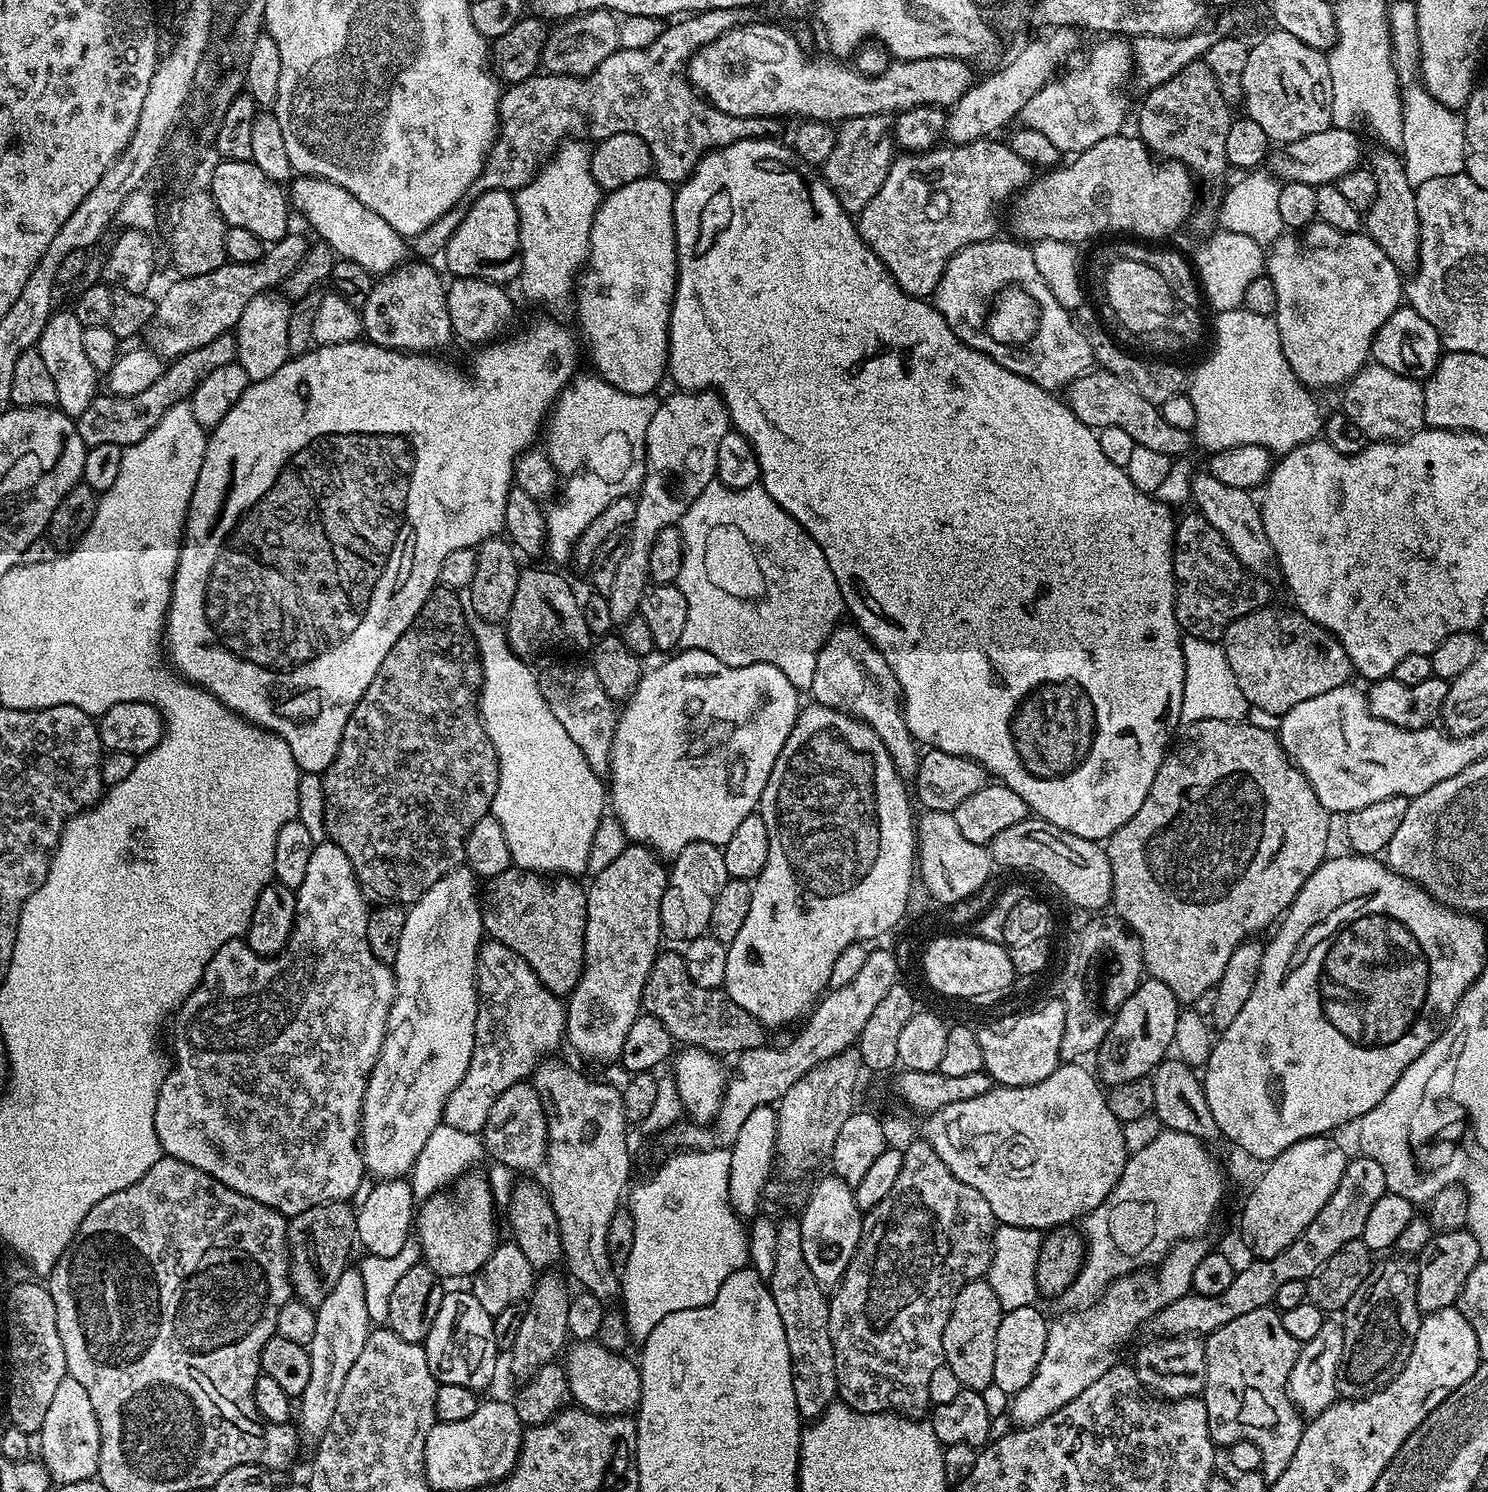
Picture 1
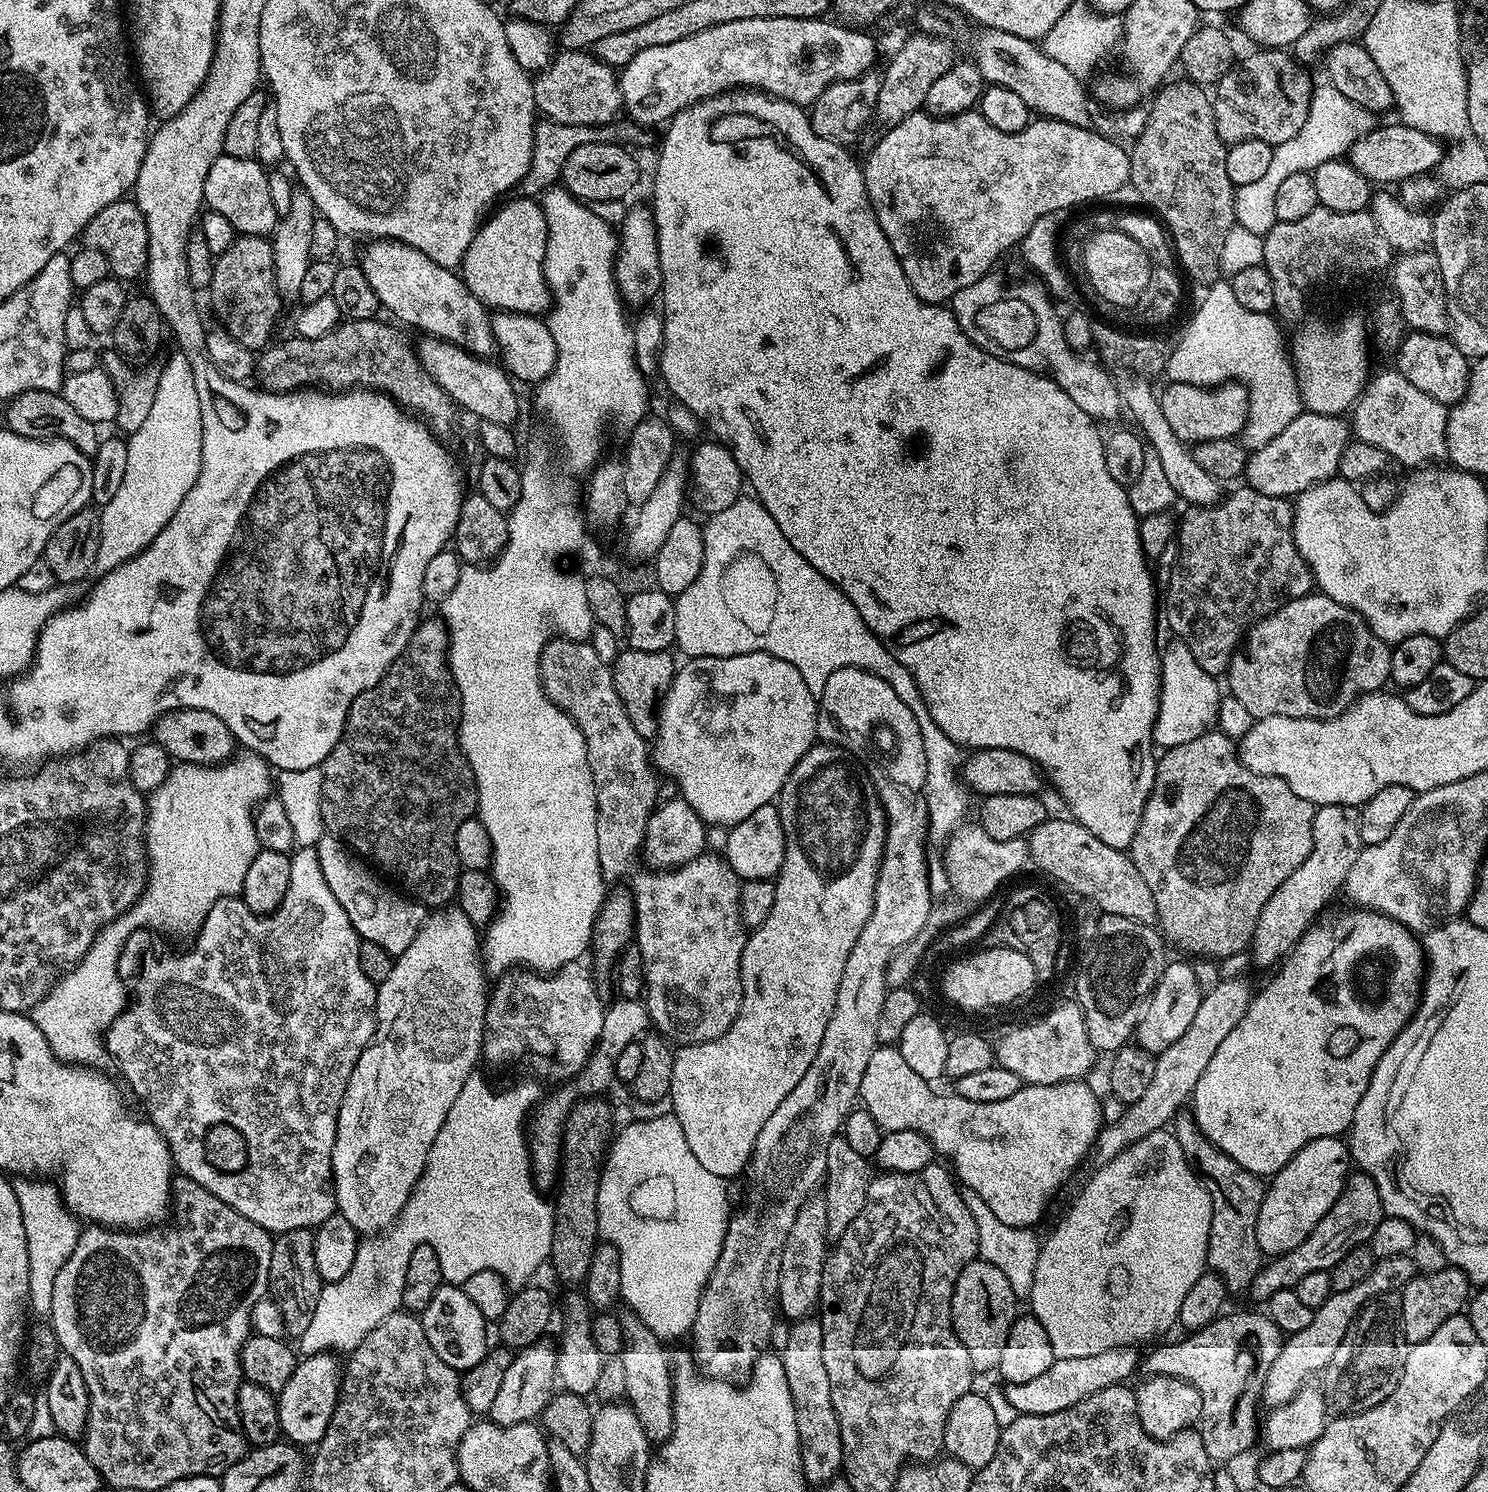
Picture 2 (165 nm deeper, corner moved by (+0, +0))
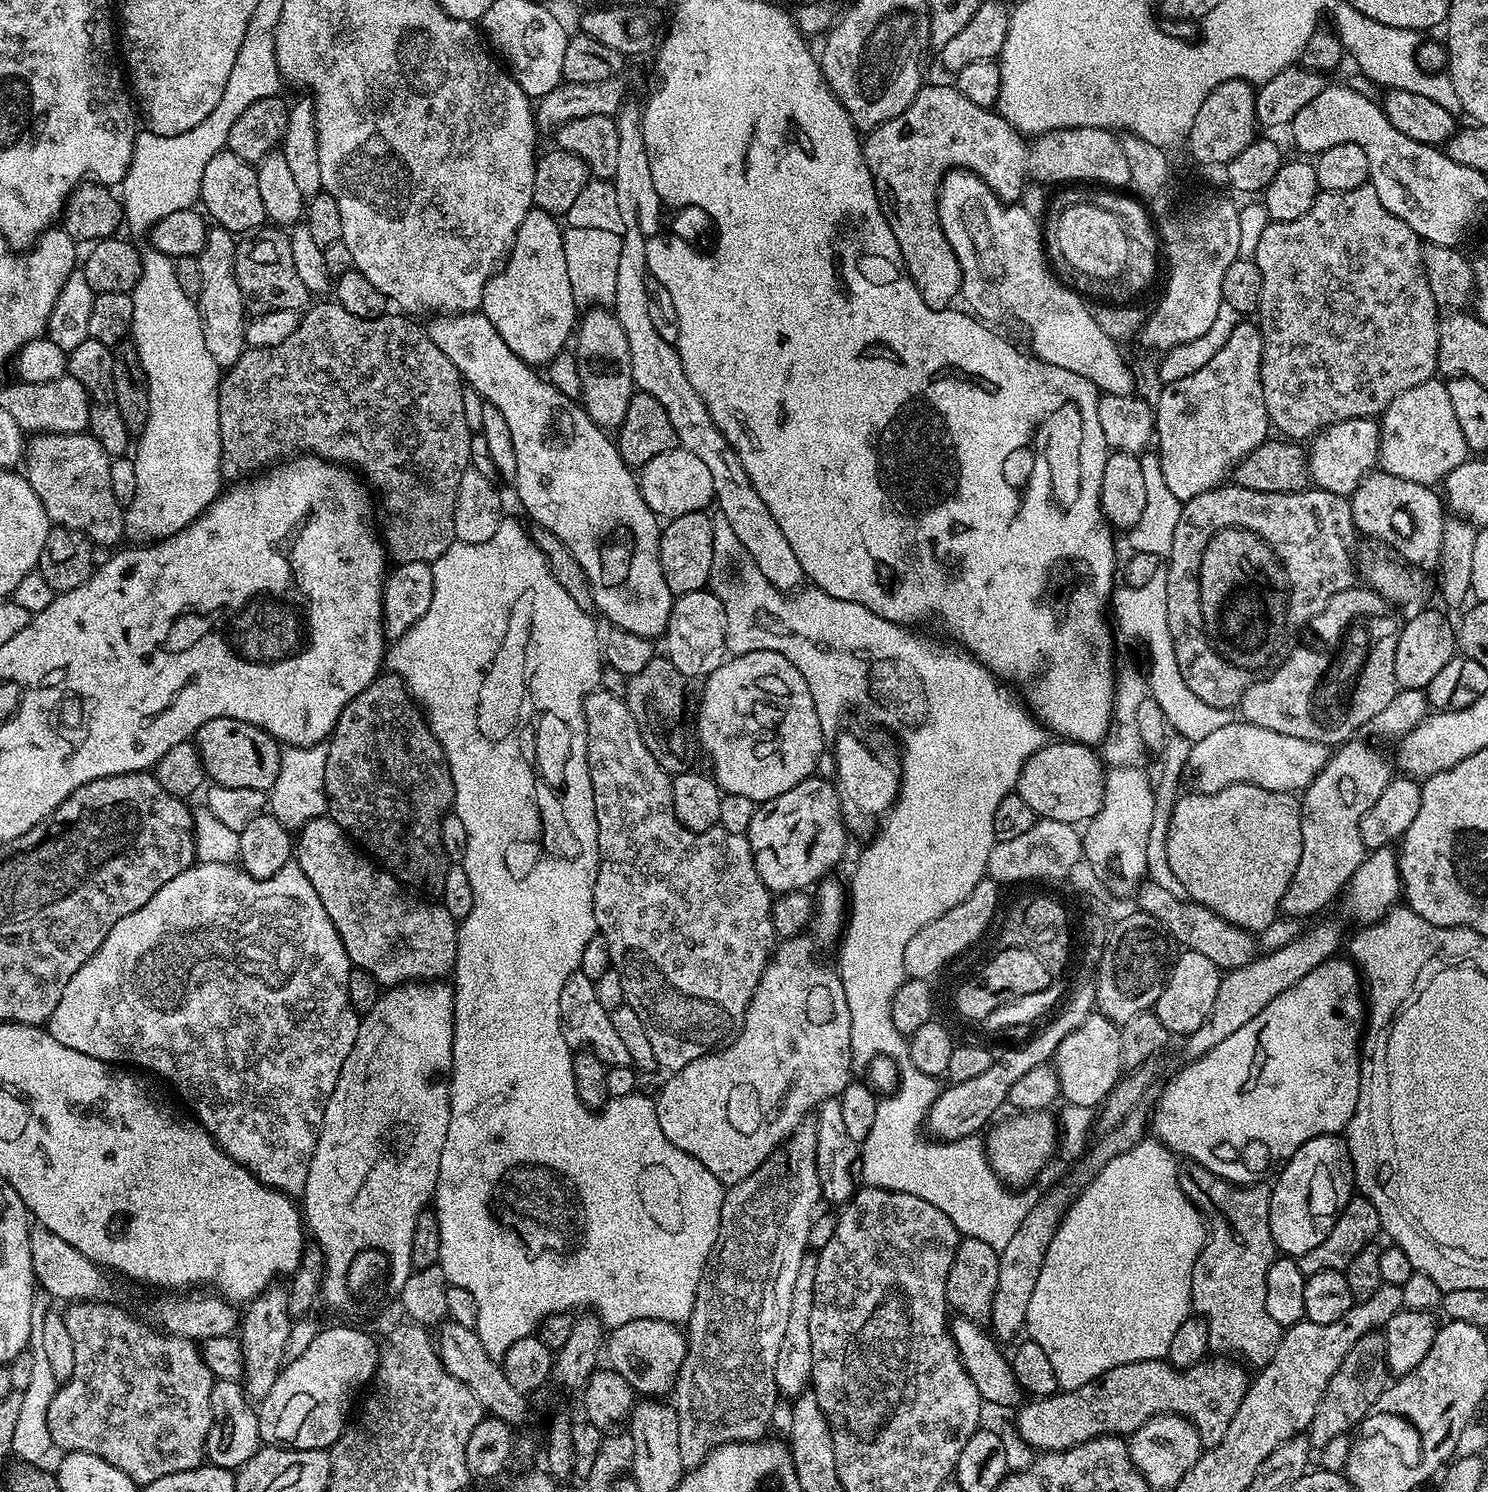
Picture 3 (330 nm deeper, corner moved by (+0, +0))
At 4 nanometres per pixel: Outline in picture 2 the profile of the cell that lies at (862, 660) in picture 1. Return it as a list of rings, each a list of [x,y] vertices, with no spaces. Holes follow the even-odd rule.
[[[843,668],[834,670],[830,678],[826,678],[824,693],[818,700],[828,700],[828,708],[840,716],[840,724],[844,728],[873,728],[879,724],[892,731],[896,739],[896,753],[891,753],[892,780],[888,780],[888,788],[880,800],[888,800],[884,809],[885,816],[891,816],[888,833],[884,839],[884,853],[878,870],[878,882],[874,886],[874,910],[870,918],[866,918],[866,926],[862,926],[862,934],[858,934],[858,942],[854,942],[854,950],[850,950],[850,958],[846,958],[846,966],[842,969],[842,982],[838,982],[838,998],[834,1002],[834,1014],[830,1014],[830,1022],[826,1022],[826,1034],[822,1034],[822,1046],[818,1046],[818,1054],[814,1054],[814,1062],[810,1062],[810,1070],[802,1074],[802,1082],[786,1094],[782,1106],[766,1118],[766,1126],[758,1134],[756,1144],[752,1148],[750,1173],[752,1181],[748,1184],[748,1197],[740,1209],[735,1209],[729,1219],[728,1229],[722,1242],[722,1250],[718,1254],[718,1262],[708,1275],[706,1286],[700,1292],[698,1310],[693,1316],[690,1341],[691,1355],[694,1363],[705,1377],[714,1380],[725,1380],[728,1384],[743,1386],[752,1377],[752,1371],[760,1361],[764,1347],[769,1347],[772,1331],[778,1322],[778,1274],[782,1270],[782,1252],[790,1226],[798,1214],[800,1207],[821,1187],[827,1176],[826,1150],[830,1142],[843,1129],[844,1120],[853,1111],[860,1095],[862,1074],[866,1074],[866,1066],[870,1062],[870,1054],[880,1044],[878,1038],[878,1017],[882,1014],[882,1002],[886,1002],[888,979],[886,970],[893,954],[907,946],[921,932],[930,918],[930,910],[934,903],[932,887],[928,881],[928,807],[924,797],[926,782],[926,746],[922,738],[922,730],[906,702],[894,694],[894,686],[890,686],[882,678],[870,674],[861,668]]]

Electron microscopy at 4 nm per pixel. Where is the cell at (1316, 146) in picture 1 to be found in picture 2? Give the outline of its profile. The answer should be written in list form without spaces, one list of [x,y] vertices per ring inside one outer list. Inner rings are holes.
[[[1403,122],[1377,126],[1367,132],[1346,154],[1346,159],[1376,186],[1399,186],[1406,180],[1431,173],[1439,167],[1446,151],[1437,137]]]

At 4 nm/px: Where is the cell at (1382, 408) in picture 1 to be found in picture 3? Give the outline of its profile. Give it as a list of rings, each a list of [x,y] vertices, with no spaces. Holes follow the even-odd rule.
[[[1433,378],[1422,382],[1411,390],[1402,390],[1386,406],[1379,417],[1380,458],[1379,467],[1398,478],[1408,479],[1425,485],[1436,486],[1445,480],[1458,466],[1469,459],[1466,438],[1458,418],[1454,415],[1454,406],[1450,402],[1447,383],[1443,379]]]

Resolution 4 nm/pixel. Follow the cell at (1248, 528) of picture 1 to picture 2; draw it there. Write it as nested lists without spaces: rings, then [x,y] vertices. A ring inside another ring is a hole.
[[[1132,378],[1129,379],[1129,384],[1126,383],[1122,388],[1122,404],[1130,415],[1136,419],[1135,427],[1142,433],[1143,439],[1158,452],[1160,464],[1163,465],[1163,472],[1167,475],[1167,481],[1176,491],[1177,497],[1182,501],[1185,500],[1185,505],[1199,506],[1201,504],[1219,504],[1222,499],[1221,481],[1210,478],[1210,474],[1206,474],[1206,470],[1202,470],[1202,466],[1198,466],[1198,462],[1194,462],[1192,457],[1192,448],[1185,444],[1184,441],[1178,438],[1178,434],[1174,434],[1174,430],[1170,430],[1170,422],[1166,422],[1166,417],[1162,415],[1162,406],[1160,405],[1160,397],[1154,391],[1147,379]]]

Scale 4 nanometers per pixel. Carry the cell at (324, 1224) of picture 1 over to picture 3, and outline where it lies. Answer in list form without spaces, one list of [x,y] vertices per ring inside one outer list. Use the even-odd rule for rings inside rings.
[[[269,1286],[253,1298],[247,1301],[243,1309],[242,1319],[238,1325],[238,1339],[242,1346],[242,1358],[244,1359],[244,1375],[242,1383],[244,1393],[253,1402],[259,1402],[270,1394],[270,1386],[274,1386],[274,1378],[278,1378],[280,1369],[286,1361],[286,1338],[290,1338],[294,1319],[288,1309],[289,1289],[282,1286]]]

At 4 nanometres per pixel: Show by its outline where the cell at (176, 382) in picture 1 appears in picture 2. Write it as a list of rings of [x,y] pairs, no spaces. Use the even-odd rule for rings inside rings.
[[[237,235],[230,250],[215,257],[212,275],[212,308],[216,311],[219,327],[224,328],[253,354],[268,347],[272,331],[280,320],[282,297],[274,274],[274,254],[271,239],[263,236]]]

